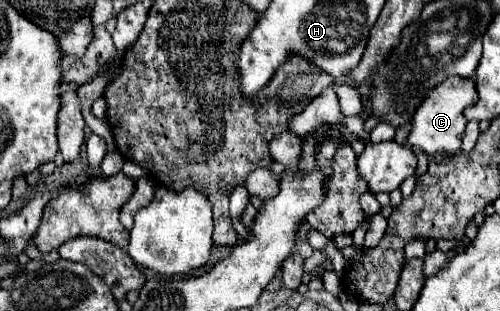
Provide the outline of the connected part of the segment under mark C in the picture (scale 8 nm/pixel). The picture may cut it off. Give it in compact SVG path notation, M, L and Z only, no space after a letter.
M453 76L445 82L441 82L437 88L431 90L431 94L423 100L423 104L417 108L413 120L411 120L411 130L407 136L407 144L413 150L423 150L427 154L427 158L443 158L443 156L451 156L457 150L461 150L461 136L465 130L465 116L463 110L469 104L477 102L477 90L475 90L475 82L473 80L465 80L459 76Z

